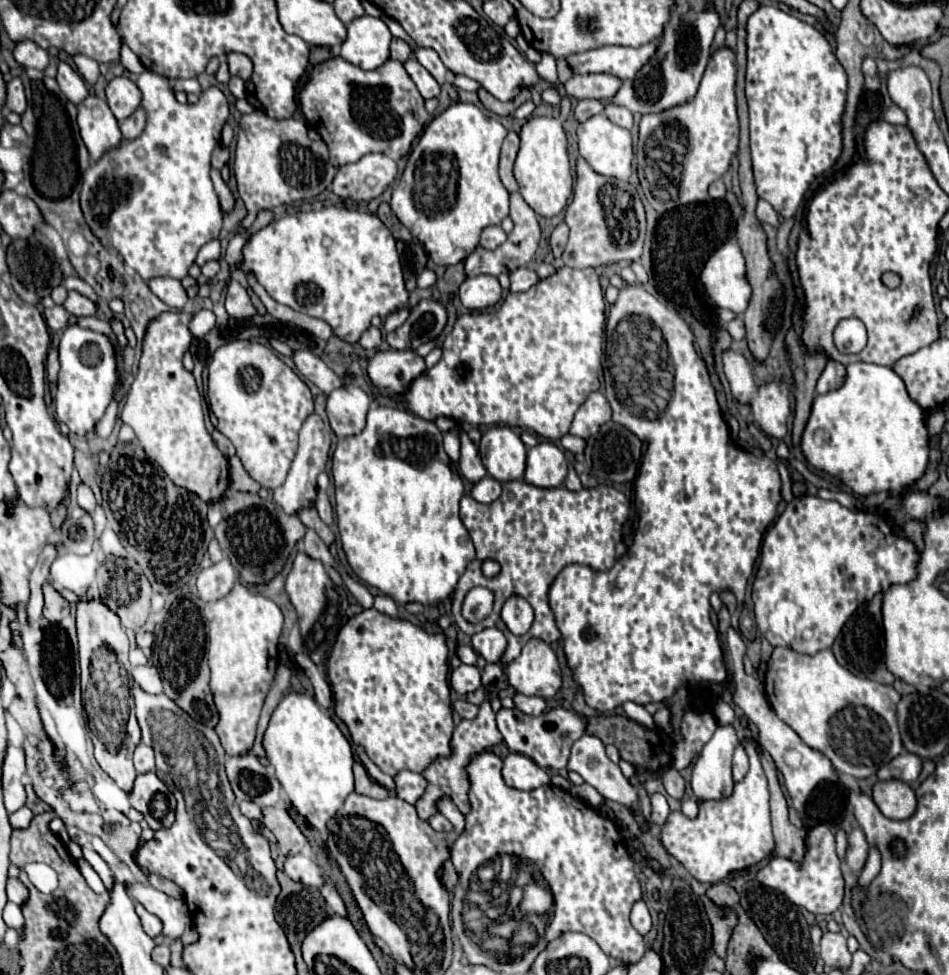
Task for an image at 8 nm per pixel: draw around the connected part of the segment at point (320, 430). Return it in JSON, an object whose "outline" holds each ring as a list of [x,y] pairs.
{"outline":[[[311,414],[299,432],[299,450],[295,454],[295,460],[291,464],[291,470],[287,474],[287,480],[273,492],[275,504],[279,504],[287,514],[295,514],[301,508],[309,508],[317,498],[317,474],[325,468],[329,458],[329,446],[331,446],[331,432],[323,424],[323,420],[317,414]]]}

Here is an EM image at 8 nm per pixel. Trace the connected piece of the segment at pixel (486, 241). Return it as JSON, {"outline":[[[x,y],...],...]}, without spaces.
{"outline":[[[489,226],[483,230],[481,234],[481,246],[487,248],[487,250],[493,250],[497,248],[499,244],[503,244],[507,240],[507,234],[503,232],[501,226]]]}

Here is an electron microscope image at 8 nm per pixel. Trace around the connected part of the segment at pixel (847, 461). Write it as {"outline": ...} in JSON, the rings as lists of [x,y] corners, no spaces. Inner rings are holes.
{"outline":[[[865,362],[849,364],[845,384],[839,390],[831,390],[815,398],[799,448],[807,464],[839,478],[859,496],[889,490],[905,496],[905,490],[925,474],[929,462],[929,434],[925,428],[925,412],[909,398],[903,380],[891,368]]]}

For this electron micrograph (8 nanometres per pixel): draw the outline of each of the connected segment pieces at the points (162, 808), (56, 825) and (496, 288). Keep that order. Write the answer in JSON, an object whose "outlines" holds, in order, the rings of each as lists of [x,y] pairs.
{"outlines":[[[[155,772],[137,774],[129,802],[143,814],[151,830],[167,828],[175,820],[175,800],[169,788],[157,778]]],[[[55,817],[49,824],[50,830],[55,834],[63,843],[67,843],[70,837],[63,821]]],[[[473,276],[465,278],[465,282],[459,286],[459,298],[461,304],[469,310],[483,310],[489,306],[495,306],[501,300],[501,286],[495,276]]]]}

